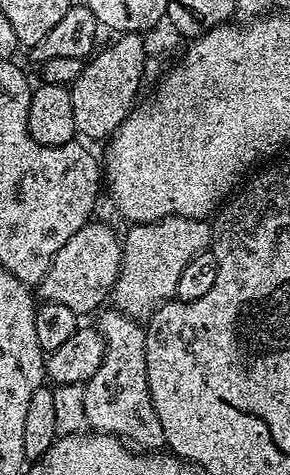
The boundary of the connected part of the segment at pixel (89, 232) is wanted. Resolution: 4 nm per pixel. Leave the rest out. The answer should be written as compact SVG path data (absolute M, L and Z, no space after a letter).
M98 221L86 223L57 249L45 277L37 285L38 298L45 303L66 305L80 317L86 317L90 311L98 312L106 304L103 302L112 298L122 260L123 245L114 229Z

